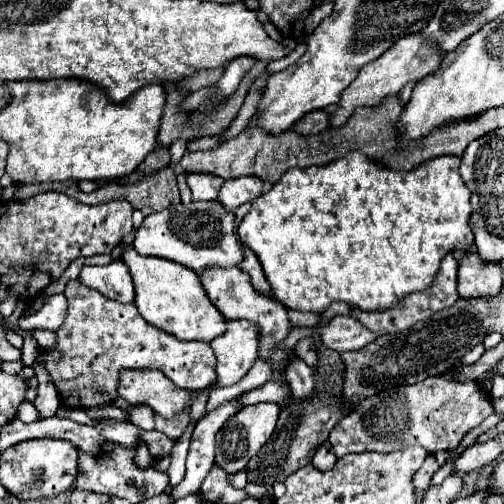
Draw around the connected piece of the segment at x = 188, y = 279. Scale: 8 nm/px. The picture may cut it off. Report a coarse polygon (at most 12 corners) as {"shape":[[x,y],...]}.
{"shape":[[122,251],[136,307],[178,339],[226,329],[192,269]]}

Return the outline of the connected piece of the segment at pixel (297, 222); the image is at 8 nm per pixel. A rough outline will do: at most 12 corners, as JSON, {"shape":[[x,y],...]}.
{"shape":[[460,157],[288,169],[238,237],[286,309],[384,311],[474,233]]}

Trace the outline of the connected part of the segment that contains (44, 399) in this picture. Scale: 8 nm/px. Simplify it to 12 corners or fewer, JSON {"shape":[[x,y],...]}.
{"shape":[[44,365],[32,369],[40,381],[34,407],[40,419],[56,415],[60,407]]}

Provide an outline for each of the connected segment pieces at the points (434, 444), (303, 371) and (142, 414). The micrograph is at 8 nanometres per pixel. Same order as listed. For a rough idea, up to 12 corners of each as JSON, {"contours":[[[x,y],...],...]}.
{"contours":[[[446,373],[368,397],[336,423],[338,459],[450,451],[492,413]],[[302,359],[288,363],[296,399],[312,397],[314,373]],[[146,405],[128,411],[140,429],[154,429],[154,413]]]}

